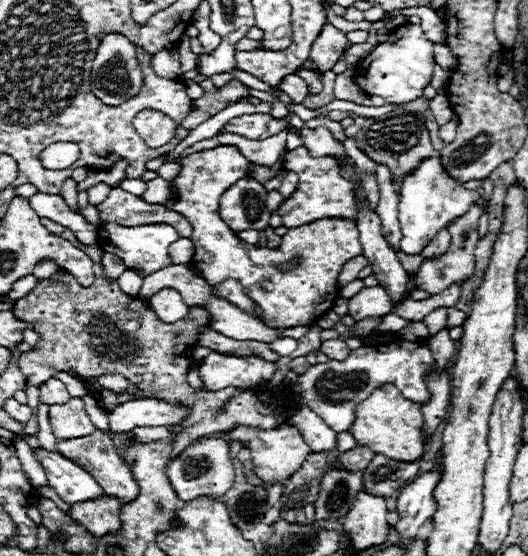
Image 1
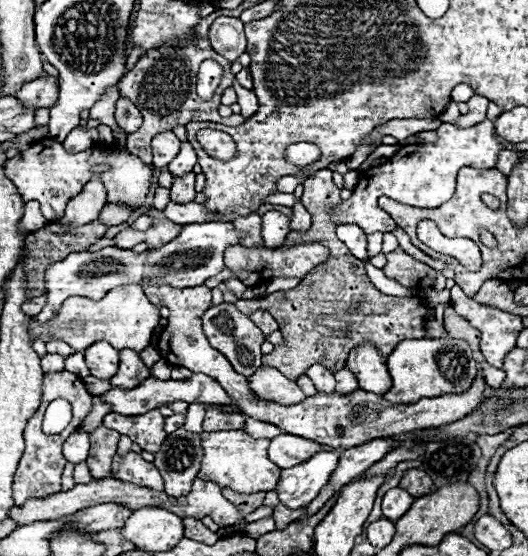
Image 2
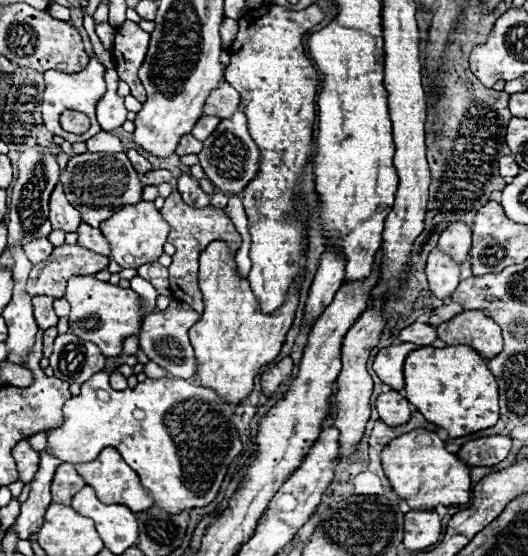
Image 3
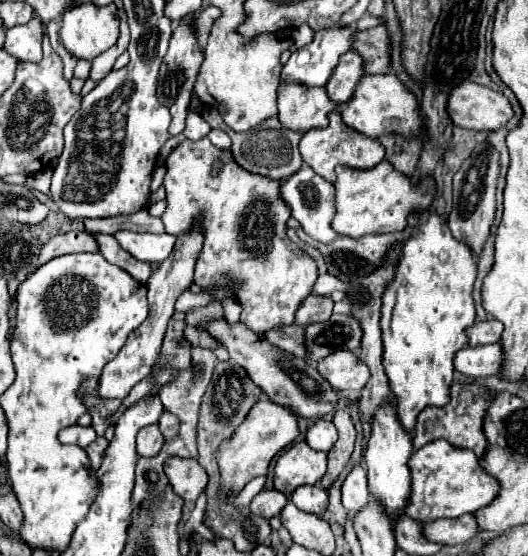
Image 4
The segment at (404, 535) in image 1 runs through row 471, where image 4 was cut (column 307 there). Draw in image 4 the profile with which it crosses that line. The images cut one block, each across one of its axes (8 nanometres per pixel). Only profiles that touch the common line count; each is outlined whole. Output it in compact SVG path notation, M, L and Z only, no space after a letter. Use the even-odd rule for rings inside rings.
M316 420L310 428L308 428L308 434L306 434L306 442L314 448L314 450L324 450L328 452L334 442L338 440L338 434L336 434L336 426L330 422L330 420Z

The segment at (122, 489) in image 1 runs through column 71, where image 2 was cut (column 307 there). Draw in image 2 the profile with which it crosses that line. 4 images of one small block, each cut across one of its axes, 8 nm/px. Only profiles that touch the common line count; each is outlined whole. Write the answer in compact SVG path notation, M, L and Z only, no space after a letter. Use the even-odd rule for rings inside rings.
M280 434L270 440L268 456L276 466L290 468L298 462L304 462L306 458L310 458L310 454L316 454L318 450L326 450L326 446L294 434Z

